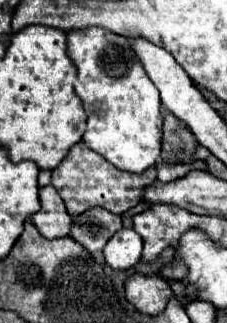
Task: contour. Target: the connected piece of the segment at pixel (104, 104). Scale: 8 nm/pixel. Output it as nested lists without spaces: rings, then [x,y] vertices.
[[[85,28],[67,32],[67,54],[75,62],[83,90],[83,106],[87,110],[87,130],[83,142],[113,166],[143,174],[155,166],[161,156],[163,116],[159,90],[145,74],[139,58],[129,48],[125,36],[117,36],[105,28]]]

